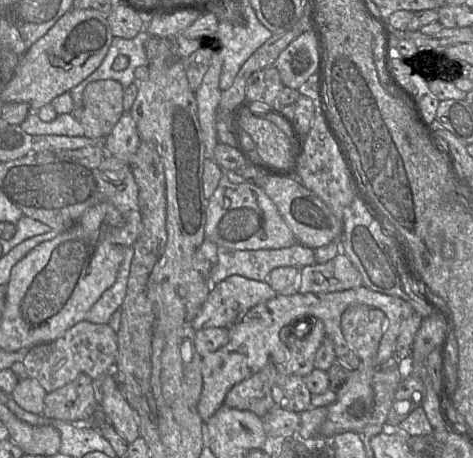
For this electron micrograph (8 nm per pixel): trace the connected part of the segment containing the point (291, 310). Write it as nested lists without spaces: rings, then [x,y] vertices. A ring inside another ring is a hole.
[[[363,285],[329,293],[277,294],[274,298],[251,308],[238,323],[229,328],[228,343],[216,352],[203,357],[203,388],[197,405],[203,422],[206,423],[221,408],[227,393],[235,385],[260,372],[268,363],[273,363],[278,367],[286,364],[289,359],[288,348],[280,339],[279,333],[283,327],[290,324],[294,324],[293,329],[297,335],[297,330],[305,331],[303,327],[306,323],[301,323],[303,319],[321,320],[326,337],[334,343],[336,358],[350,370],[356,370],[360,366],[360,359],[347,344],[341,329],[342,314],[349,306],[356,304],[367,305],[384,312],[386,328],[379,344],[377,359],[379,366],[388,364],[391,361],[402,323],[415,313],[408,302],[397,296],[373,291]]]

